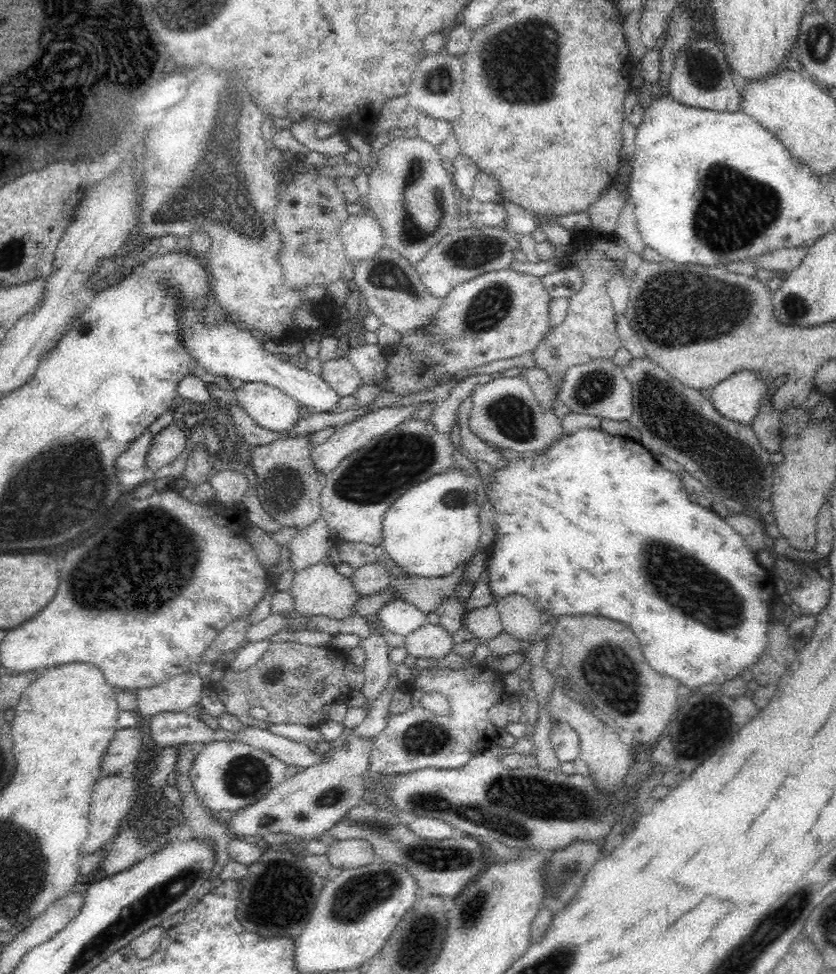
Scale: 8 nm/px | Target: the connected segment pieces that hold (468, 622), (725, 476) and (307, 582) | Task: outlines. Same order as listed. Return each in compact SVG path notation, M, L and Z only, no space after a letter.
M495 604L465 612L459 629L472 633L472 637L480 638L483 642L498 636L502 632L502 621L498 617Z
M650 358L633 359L624 368L623 373L632 389L634 412L629 418L630 426L640 433L640 444L643 447L653 455L662 454L674 460L711 493L715 492L723 498L736 500L746 510L756 510L758 504L771 500L774 484L772 478L776 465L770 461L771 452L762 446L752 427L749 428L722 417L712 407L706 392L684 386Z
M322 562L313 564L295 574L293 584L288 588L295 602L295 611L306 616L328 616L336 620L344 620L354 616L357 612L356 603L361 599L360 594L352 584L351 579L341 576L336 567L330 563Z

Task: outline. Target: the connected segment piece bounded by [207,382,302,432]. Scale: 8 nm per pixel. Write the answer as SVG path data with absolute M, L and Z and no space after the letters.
M214 382L207 385L212 400L218 399L227 405L236 401L238 407L265 430L284 432L297 422L302 407L280 389L264 383L246 383L236 390L219 388Z

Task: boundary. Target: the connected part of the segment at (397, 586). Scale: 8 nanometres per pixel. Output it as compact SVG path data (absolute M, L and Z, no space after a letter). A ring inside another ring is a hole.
M461 565L458 570L455 570L450 574L450 576L446 576L446 578L418 578L418 577L410 577L410 578L396 578L391 576L391 582L389 586L394 588L396 592L398 592L401 600L408 601L412 603L414 606L417 606L424 614L428 615L429 613L436 613L439 604L442 604L442 601L455 596L456 587L462 580L464 575L465 565Z

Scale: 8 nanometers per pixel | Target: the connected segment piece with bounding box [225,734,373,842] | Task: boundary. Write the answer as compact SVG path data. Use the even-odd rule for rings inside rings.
M353 734L345 749L332 748L328 751L326 755L329 761L322 761L320 766L304 769L295 776L288 776L255 804L226 816L228 836L240 839L288 832L298 841L307 842L322 836L332 829L344 814L365 801L363 783L369 768L372 748L368 741L358 739Z

